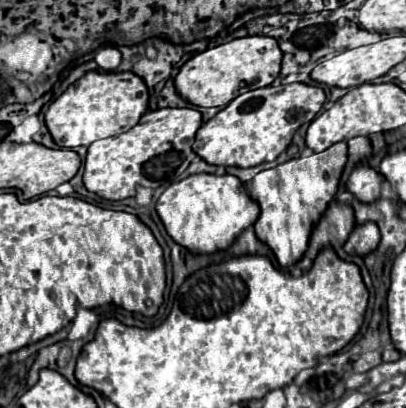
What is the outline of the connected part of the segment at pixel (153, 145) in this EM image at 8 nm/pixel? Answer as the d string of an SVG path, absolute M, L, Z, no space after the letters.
M196 108L148 110L132 130L120 136L96 140L88 146L84 186L106 200L124 200L134 196L138 186L158 188L166 182L178 182L182 172L196 158L192 142L200 124L202 114Z

